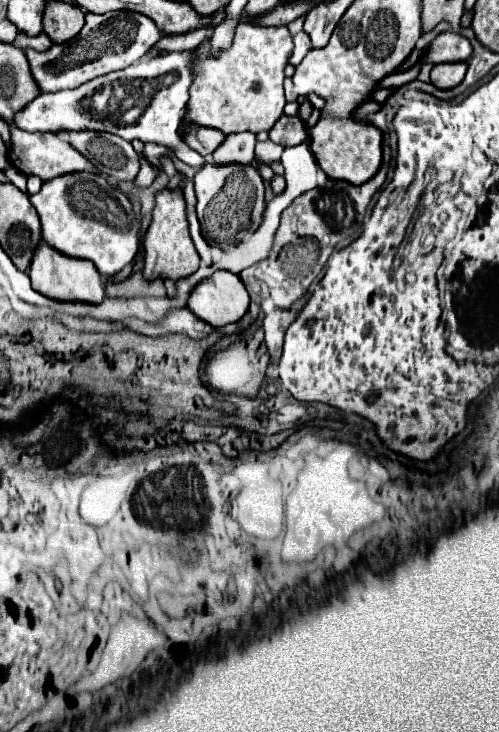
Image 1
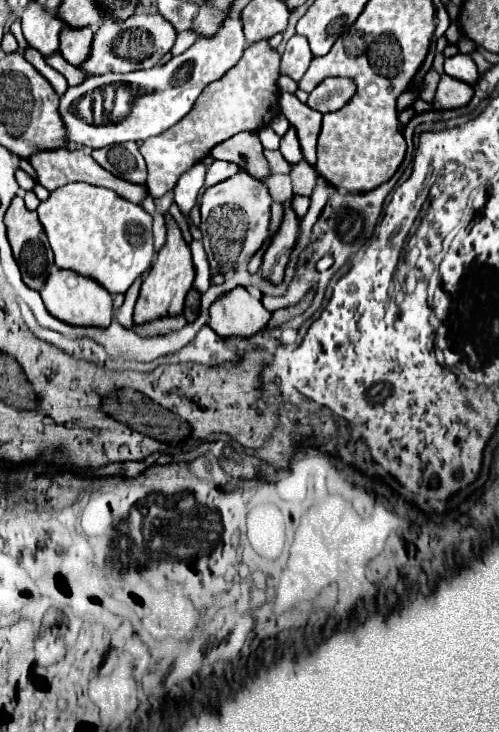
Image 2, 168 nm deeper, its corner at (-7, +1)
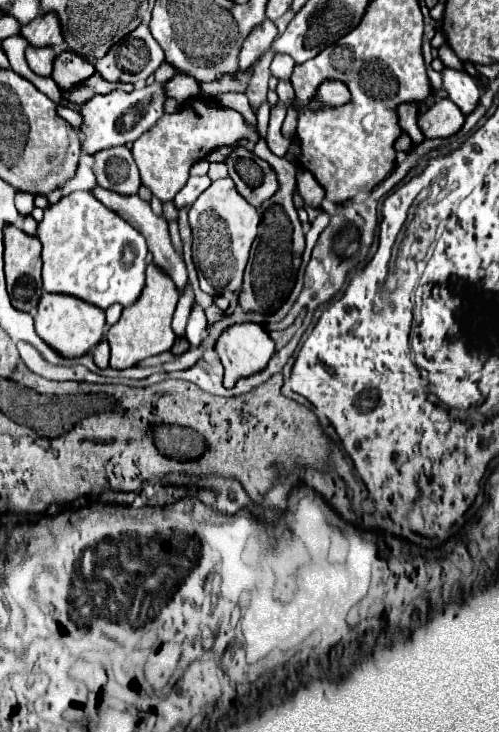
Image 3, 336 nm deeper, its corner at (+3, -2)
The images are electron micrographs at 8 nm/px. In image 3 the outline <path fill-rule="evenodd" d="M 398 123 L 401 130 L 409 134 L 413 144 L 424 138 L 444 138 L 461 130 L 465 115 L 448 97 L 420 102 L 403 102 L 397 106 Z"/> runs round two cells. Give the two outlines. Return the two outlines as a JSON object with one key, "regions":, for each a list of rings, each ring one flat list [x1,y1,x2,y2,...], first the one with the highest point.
{"regions":[[[448,97,432,100,418,113,417,125,427,139,453,136,461,130,465,115]],[[426,99,420,102,403,102,403,104,397,106,399,126,401,126,401,130,404,130,409,134,413,144,419,144,425,138,422,131,418,128,417,117,418,113,420,113,421,110,424,110,424,108,427,108,431,102,432,99]]]}

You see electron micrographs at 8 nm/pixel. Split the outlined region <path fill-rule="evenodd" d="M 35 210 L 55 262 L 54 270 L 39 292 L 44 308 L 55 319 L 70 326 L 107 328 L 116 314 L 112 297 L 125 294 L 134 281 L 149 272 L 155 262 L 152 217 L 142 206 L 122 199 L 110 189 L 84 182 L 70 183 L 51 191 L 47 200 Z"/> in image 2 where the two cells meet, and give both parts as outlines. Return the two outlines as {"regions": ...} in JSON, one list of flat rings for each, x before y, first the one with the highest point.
{"regions":[[[70,183,51,191,35,210,48,237,55,268,88,277,113,296,125,294,155,262,152,217,142,206,122,199,110,189]],[[54,268,39,295,48,313,70,326,107,328,112,318,115,318,113,295,105,291,99,283,93,282,88,277,81,277,72,271]]]}

